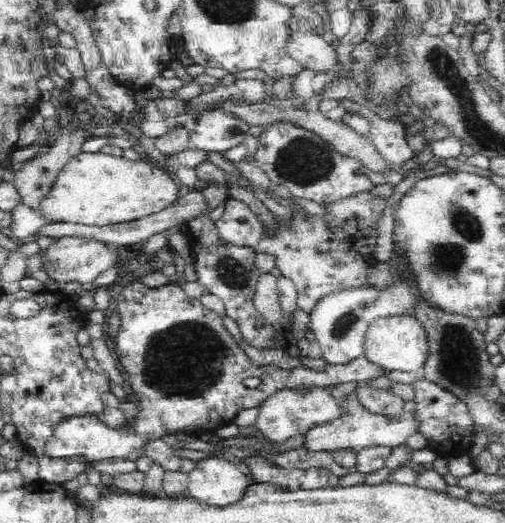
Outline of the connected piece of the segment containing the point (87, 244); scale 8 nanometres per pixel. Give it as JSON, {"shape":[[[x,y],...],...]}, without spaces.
{"shape":[[[65,236],[55,240],[47,249],[38,250],[43,257],[43,269],[49,279],[63,284],[70,281],[91,283],[106,269],[118,265],[118,250],[108,248],[103,243],[93,239]]]}

